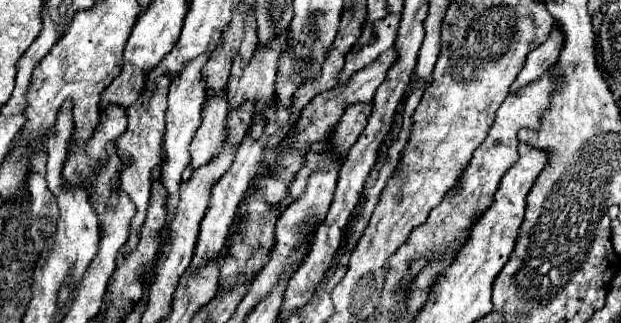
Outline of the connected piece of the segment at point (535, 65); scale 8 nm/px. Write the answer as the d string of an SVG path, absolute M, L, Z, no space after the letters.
M553 28L549 38L527 56L527 62L525 62L523 70L519 72L517 80L511 84L509 92L515 94L517 90L521 90L521 86L527 86L527 84L539 80L545 74L545 70L555 64L555 58L559 56L561 46L563 46L563 36L557 28Z

